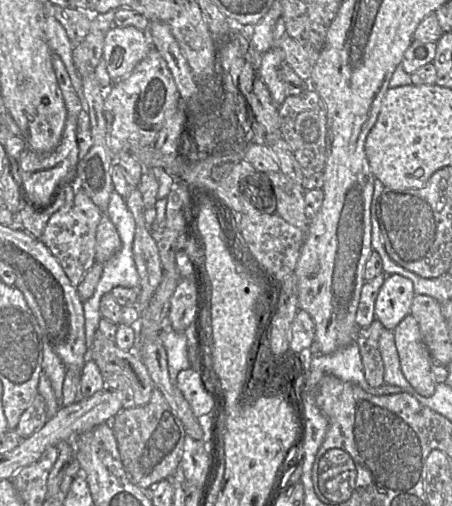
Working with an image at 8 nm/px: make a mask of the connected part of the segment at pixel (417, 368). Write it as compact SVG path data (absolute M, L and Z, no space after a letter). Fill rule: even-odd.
M409 313L393 329L400 366L406 380L422 396L430 397L436 387L433 359L426 347L419 324Z

